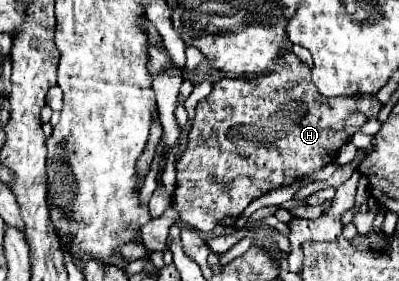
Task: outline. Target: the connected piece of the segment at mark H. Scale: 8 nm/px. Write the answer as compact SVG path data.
M285 51L275 61L271 73L259 77L221 79L215 83L213 93L197 103L187 147L177 161L177 183L171 205L179 211L181 221L199 233L227 227L221 221L241 215L253 199L275 187L291 185L303 175L335 161L341 145L357 133L365 121L367 117L355 109L353 97L343 99L319 95L311 81L309 67L301 63L293 51Z

